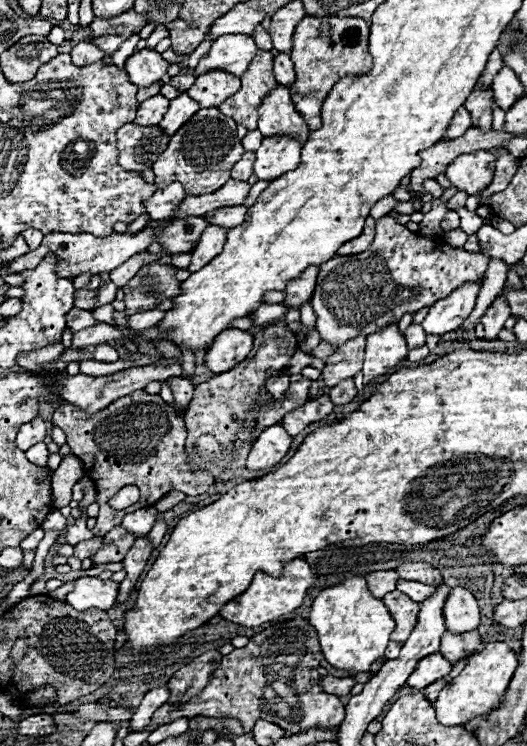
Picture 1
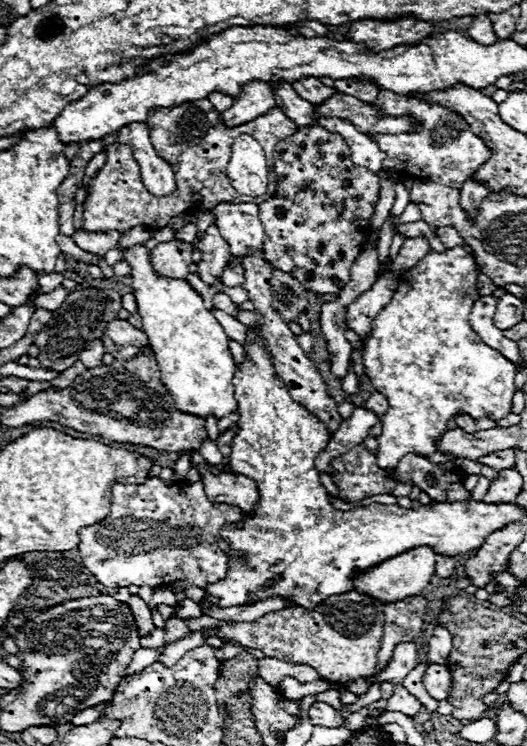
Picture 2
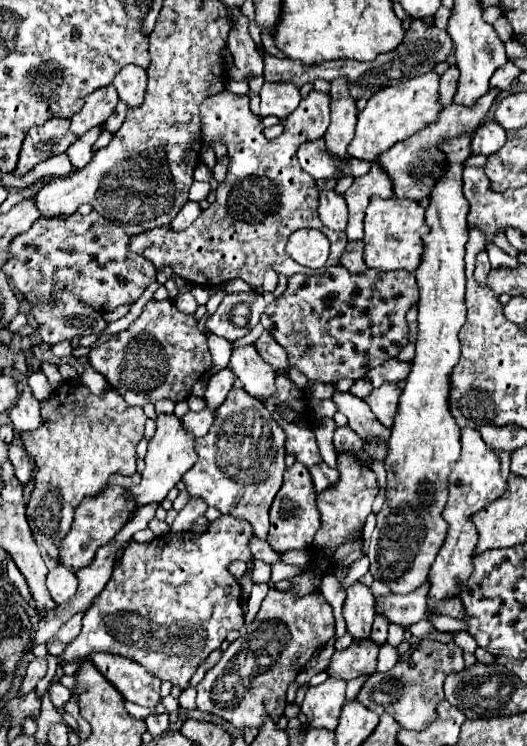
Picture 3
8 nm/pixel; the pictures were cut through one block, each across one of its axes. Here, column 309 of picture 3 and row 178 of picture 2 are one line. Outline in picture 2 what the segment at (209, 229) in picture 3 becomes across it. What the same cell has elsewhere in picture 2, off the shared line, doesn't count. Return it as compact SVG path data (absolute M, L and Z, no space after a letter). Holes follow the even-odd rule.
M208 98L200 102L190 102L176 106L174 110L154 110L150 112L150 118L146 120L150 128L150 138L154 148L158 150L160 158L166 160L176 178L176 190L168 196L152 196L140 178L140 170L133 153L128 145L113 143L106 146L106 164L100 168L98 176L92 180L92 194L84 202L84 230L86 232L100 232L100 230L130 230L134 226L148 226L152 230L168 226L170 218L180 214L194 214L198 210L212 210L214 206L222 202L254 202L262 204L268 198L274 196L276 190L268 188L266 194L250 198L238 194L228 176L226 166L230 162L232 144L234 138L240 134L254 136L260 146L264 148L266 160L268 160L268 182L274 178L272 168L272 154L276 150L276 144L280 140L286 140L296 134L296 126L292 120L286 118L286 114L276 106L270 110L270 114L262 114L262 118L254 118L242 126L228 128L214 106L208 102Z

